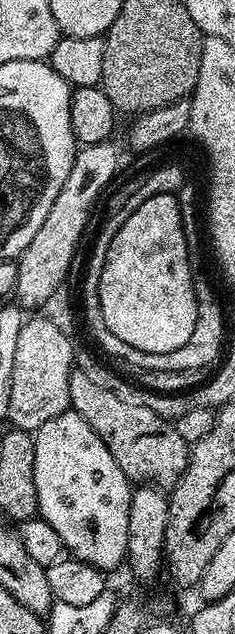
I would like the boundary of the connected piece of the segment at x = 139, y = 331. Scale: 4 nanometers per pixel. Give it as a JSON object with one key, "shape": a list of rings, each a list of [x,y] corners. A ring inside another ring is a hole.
{"shape":[[[174,192],[153,194],[153,198],[145,198],[145,202],[141,202],[141,206],[137,206],[129,218],[125,218],[125,226],[117,230],[117,238],[113,238],[109,254],[105,254],[99,293],[105,326],[109,326],[109,330],[121,338],[121,342],[129,342],[129,346],[137,346],[137,350],[145,350],[149,354],[167,356],[180,349],[193,334],[197,323],[197,300],[194,298],[192,249],[187,248],[187,240],[189,234],[183,229],[181,206]]]}

